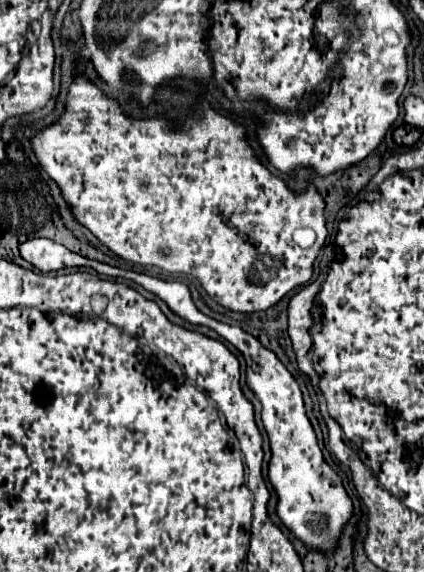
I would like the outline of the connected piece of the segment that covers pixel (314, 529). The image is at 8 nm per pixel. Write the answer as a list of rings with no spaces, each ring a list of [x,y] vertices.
[[[49,238],[27,240],[25,244],[19,246],[19,252],[21,252],[23,260],[33,264],[41,272],[55,272],[55,270],[73,268],[73,266],[89,266],[105,276],[115,276],[115,278],[119,276],[119,278],[133,280],[139,286],[143,286],[147,292],[151,292],[151,294],[159,296],[163,302],[167,302],[167,306],[181,318],[189,320],[191,324],[209,326],[219,336],[223,336],[227,342],[231,342],[245,356],[247,386],[261,402],[261,420],[263,420],[263,428],[265,428],[265,432],[269,436],[269,444],[271,444],[271,460],[269,460],[267,478],[273,486],[273,490],[277,492],[277,508],[275,508],[277,516],[287,526],[287,530],[307,546],[309,552],[321,552],[321,554],[337,552],[343,528],[353,518],[353,502],[347,496],[337,472],[323,460],[313,426],[305,414],[299,384],[291,376],[291,372],[283,366],[283,362],[275,356],[275,352],[267,350],[257,338],[243,332],[241,328],[221,324],[221,322],[201,314],[191,300],[189,288],[183,282],[165,282],[165,280],[151,278],[151,276],[145,276],[139,272],[121,270],[121,268],[109,266],[109,264],[103,264],[97,260],[89,260],[89,258],[83,258],[83,256],[67,250],[63,244],[57,244]]]

